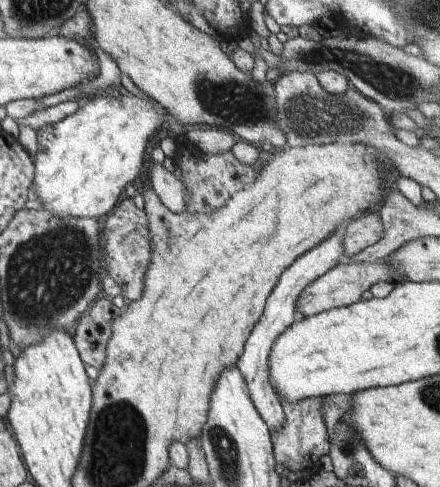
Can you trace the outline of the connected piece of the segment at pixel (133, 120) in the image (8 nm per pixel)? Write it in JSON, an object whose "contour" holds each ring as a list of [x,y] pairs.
{"contour":[[[121,90],[121,92],[122,95],[118,98],[106,93],[94,96],[93,98],[90,98],[88,103],[81,107],[75,114],[66,117],[63,120],[57,121],[56,123],[43,125],[37,129],[38,150],[36,151],[36,159],[34,159],[36,168],[33,175],[33,185],[36,197],[43,202],[44,210],[48,210],[51,214],[54,214],[59,218],[96,218],[102,220],[111,209],[114,209],[114,205],[118,203],[118,199],[120,199],[120,195],[122,195],[124,187],[126,187],[128,183],[132,183],[132,181],[140,175],[142,165],[144,165],[146,143],[148,143],[148,139],[156,133],[156,130],[160,129],[162,122],[166,121],[166,109],[160,106],[154,107],[152,99],[146,101],[146,99],[136,97],[124,90]]]}

